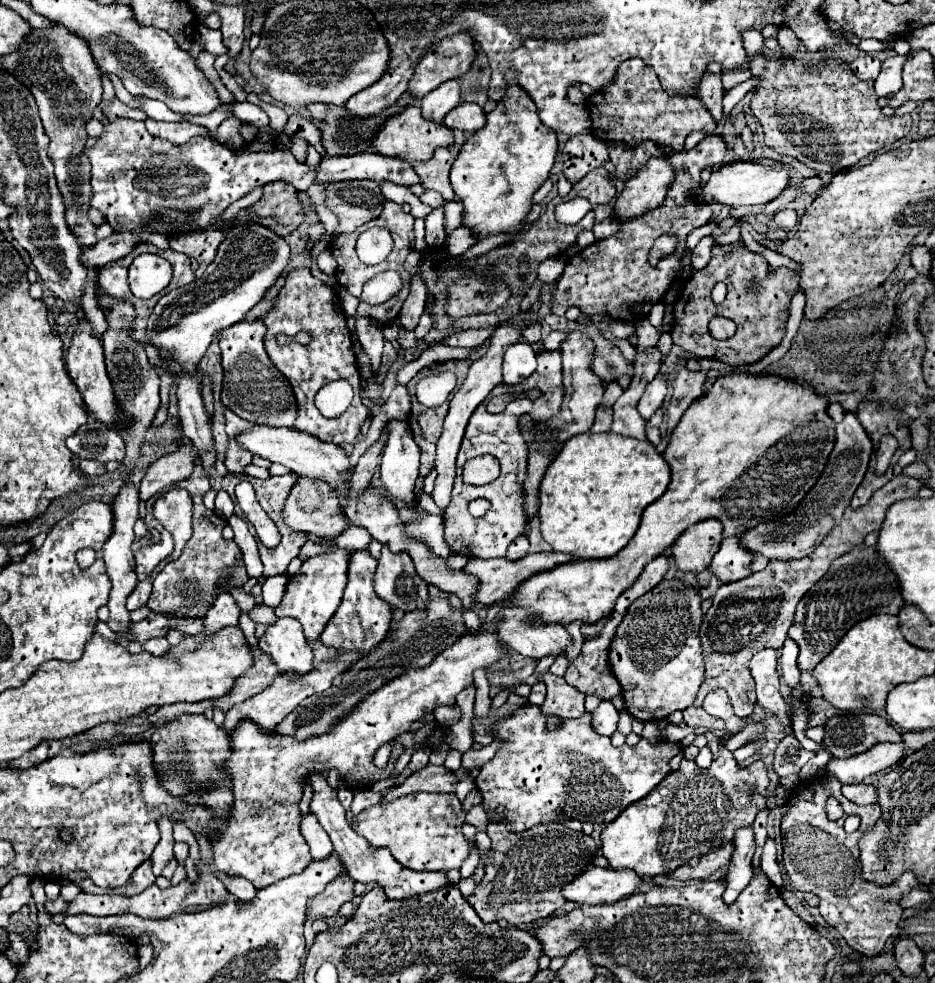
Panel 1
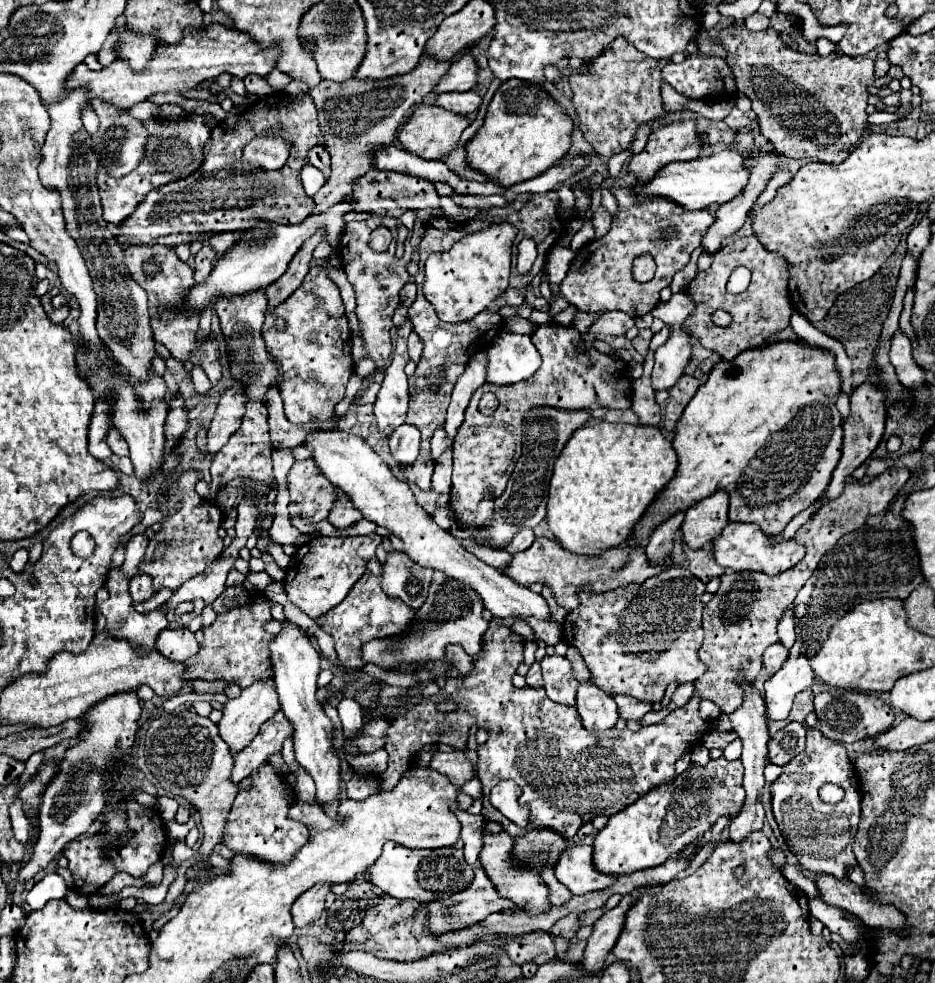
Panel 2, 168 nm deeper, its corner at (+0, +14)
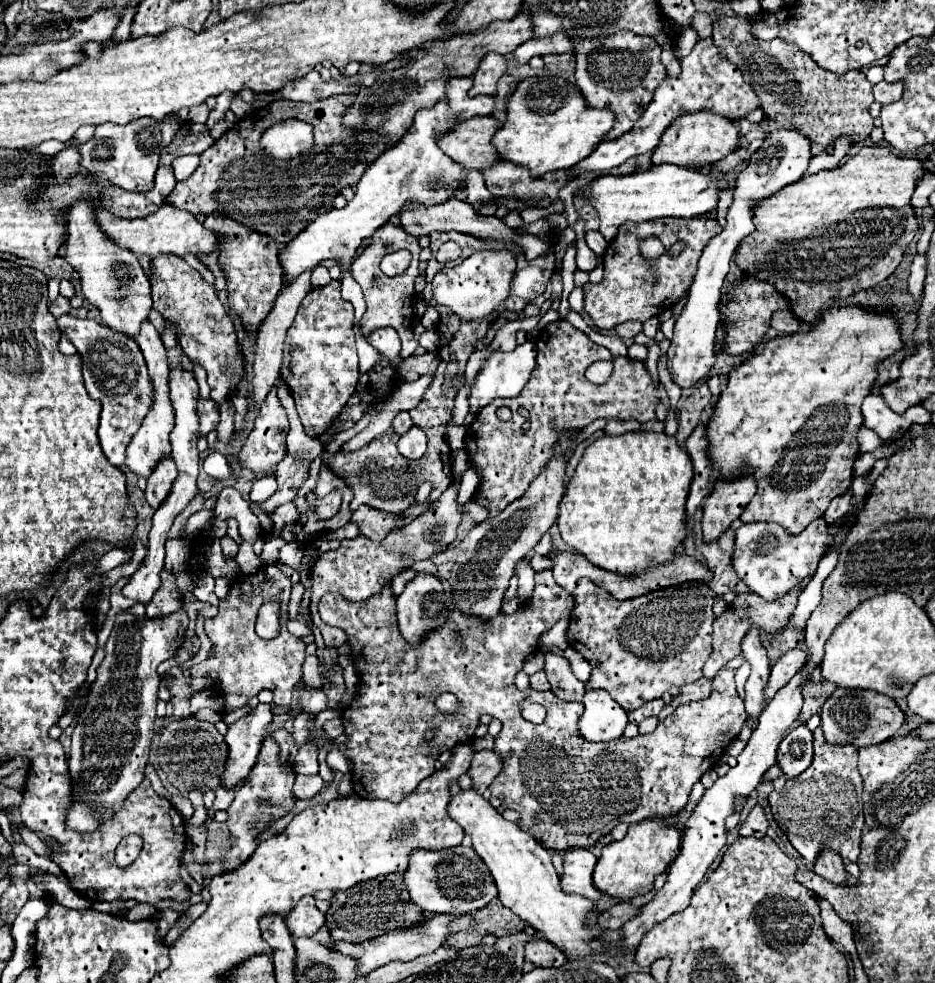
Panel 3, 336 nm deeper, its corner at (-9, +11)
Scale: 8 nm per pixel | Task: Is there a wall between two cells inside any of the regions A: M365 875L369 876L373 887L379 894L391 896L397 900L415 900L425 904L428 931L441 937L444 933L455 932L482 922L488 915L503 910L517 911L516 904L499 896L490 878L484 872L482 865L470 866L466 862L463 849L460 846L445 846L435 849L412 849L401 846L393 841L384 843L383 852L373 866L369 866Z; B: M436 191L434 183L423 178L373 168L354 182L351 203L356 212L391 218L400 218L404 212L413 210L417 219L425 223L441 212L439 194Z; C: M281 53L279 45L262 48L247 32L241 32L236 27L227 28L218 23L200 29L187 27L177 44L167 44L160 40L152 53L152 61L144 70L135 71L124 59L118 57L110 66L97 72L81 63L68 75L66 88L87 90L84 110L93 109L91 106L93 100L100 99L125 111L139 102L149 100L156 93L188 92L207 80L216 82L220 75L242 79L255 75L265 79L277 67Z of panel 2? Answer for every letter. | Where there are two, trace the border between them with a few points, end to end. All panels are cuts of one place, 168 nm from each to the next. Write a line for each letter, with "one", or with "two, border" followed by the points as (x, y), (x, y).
A: two, border (473, 867), (472, 881), (464, 889), (458, 890), (448, 897), (424, 903)
B: one
C: one

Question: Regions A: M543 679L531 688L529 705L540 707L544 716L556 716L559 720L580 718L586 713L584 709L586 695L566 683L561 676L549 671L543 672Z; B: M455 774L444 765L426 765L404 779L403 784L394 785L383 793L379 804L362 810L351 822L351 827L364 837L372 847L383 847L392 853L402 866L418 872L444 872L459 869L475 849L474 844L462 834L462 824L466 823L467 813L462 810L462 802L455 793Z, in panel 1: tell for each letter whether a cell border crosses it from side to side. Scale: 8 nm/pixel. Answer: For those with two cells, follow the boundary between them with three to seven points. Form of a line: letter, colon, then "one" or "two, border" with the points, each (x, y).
A: two, border (542, 679), (546, 686), (546, 693), (540, 706)
B: two, border (454, 793), (420, 790), (380, 803)

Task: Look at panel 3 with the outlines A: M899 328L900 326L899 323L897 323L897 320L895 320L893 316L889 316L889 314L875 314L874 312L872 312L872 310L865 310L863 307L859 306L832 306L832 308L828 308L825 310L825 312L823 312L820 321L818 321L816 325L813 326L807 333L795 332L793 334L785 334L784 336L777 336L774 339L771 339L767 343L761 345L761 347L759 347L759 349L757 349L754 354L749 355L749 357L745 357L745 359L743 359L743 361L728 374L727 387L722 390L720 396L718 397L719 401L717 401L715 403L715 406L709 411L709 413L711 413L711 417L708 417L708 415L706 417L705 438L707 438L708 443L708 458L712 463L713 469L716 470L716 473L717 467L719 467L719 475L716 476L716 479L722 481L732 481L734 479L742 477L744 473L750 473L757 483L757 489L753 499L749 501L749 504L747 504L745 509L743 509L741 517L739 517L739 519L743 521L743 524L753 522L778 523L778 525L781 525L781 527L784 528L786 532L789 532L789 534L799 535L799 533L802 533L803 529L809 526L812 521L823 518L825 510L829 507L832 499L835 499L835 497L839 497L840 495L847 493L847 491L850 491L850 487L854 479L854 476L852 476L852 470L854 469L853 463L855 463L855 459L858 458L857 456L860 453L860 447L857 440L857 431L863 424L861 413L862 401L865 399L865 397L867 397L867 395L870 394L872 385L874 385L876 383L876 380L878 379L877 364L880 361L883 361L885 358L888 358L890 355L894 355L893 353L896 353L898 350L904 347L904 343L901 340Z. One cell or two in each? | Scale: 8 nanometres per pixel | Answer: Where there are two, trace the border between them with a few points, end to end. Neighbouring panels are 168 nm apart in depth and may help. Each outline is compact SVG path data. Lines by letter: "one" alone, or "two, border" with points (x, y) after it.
A: one

